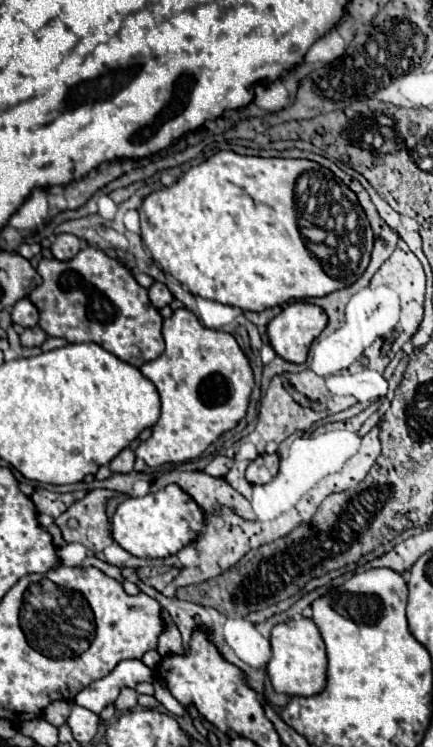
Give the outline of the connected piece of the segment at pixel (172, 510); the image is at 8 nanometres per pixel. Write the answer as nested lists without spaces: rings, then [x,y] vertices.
[[[175,483],[147,493],[145,497],[129,497],[125,499],[111,521],[113,539],[135,557],[149,559],[165,559],[177,555],[185,545],[199,537],[205,525],[205,513],[201,507]]]

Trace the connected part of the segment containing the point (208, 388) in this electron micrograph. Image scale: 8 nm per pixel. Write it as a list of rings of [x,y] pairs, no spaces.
[[[183,307],[163,321],[163,337],[165,353],[141,367],[141,373],[153,381],[161,395],[161,417],[153,427],[153,435],[135,451],[151,467],[199,457],[219,435],[245,417],[253,389],[251,365],[231,333],[203,327]]]

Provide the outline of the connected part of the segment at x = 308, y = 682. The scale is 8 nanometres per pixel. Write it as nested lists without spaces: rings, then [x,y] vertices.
[[[293,617],[285,623],[279,623],[271,631],[271,659],[267,663],[267,675],[277,693],[285,695],[317,695],[325,687],[327,655],[325,643],[317,625],[307,617]]]

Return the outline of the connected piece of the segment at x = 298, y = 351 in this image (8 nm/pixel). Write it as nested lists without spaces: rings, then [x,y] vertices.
[[[295,301],[269,321],[267,337],[279,357],[289,363],[305,363],[309,345],[325,325],[327,317],[321,307]]]

